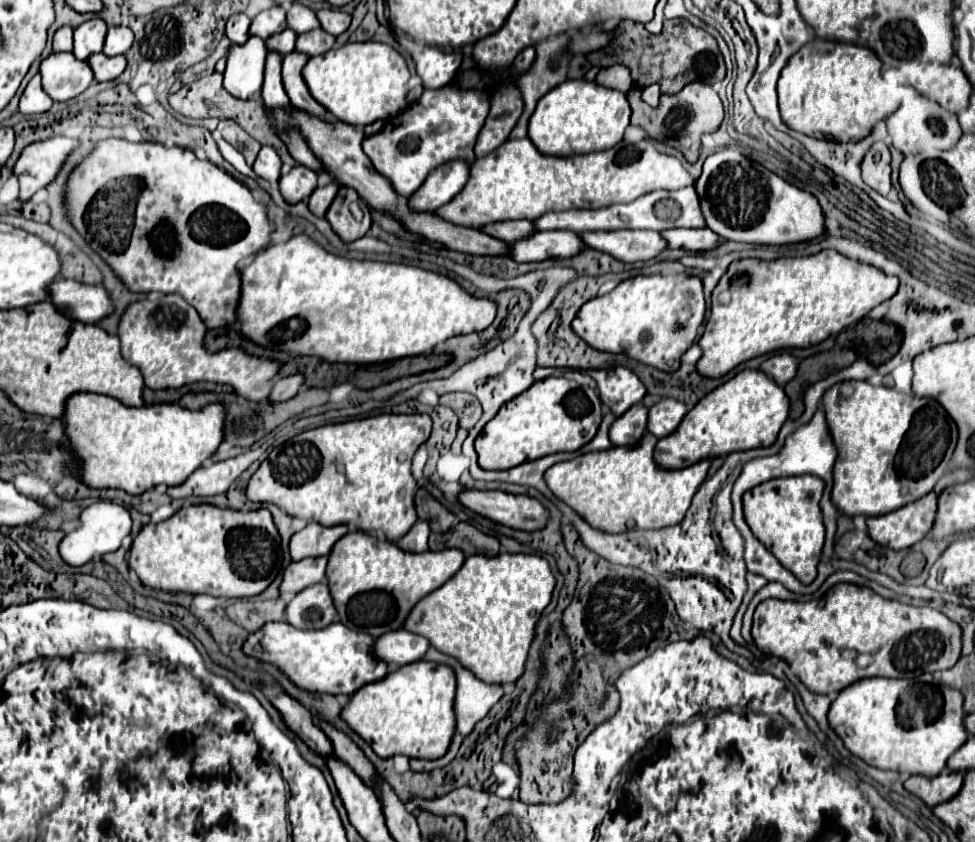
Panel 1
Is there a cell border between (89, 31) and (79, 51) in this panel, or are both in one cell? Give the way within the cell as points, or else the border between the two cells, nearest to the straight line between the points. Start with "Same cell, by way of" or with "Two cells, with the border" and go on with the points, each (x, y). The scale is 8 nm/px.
Same cell, by way of (79, 38)

